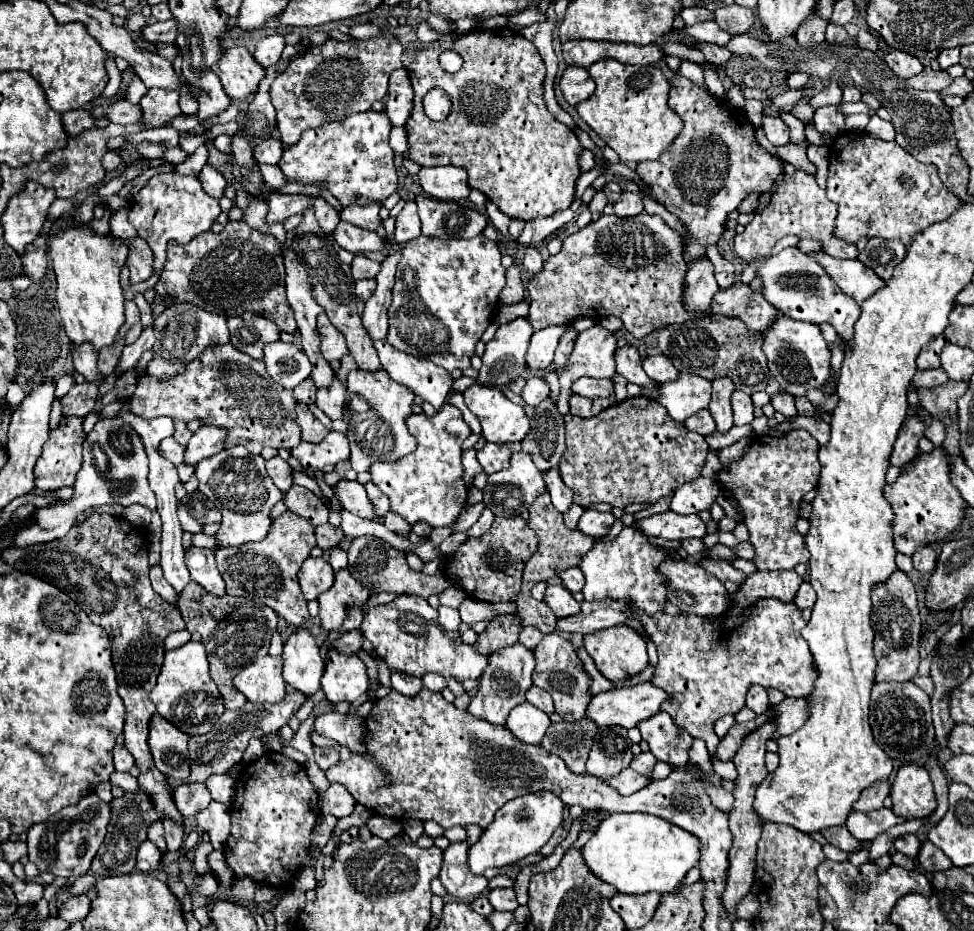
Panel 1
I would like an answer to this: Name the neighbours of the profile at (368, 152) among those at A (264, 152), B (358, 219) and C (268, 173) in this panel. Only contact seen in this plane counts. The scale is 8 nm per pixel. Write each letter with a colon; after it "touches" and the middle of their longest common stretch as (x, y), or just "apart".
A: touches (281, 155)
B: touches (363, 204)
C: touches (282, 174)

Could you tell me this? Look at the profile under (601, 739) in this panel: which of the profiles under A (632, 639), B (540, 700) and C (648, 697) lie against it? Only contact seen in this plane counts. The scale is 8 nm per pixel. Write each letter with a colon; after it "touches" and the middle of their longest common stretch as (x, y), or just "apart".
A: apart
B: apart
C: touches (614, 725)

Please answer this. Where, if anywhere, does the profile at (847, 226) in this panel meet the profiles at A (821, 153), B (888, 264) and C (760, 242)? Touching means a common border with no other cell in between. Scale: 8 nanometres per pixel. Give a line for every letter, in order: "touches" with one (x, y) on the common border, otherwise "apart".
A: touches (828, 167)
B: touches (888, 239)
C: touches (836, 219)

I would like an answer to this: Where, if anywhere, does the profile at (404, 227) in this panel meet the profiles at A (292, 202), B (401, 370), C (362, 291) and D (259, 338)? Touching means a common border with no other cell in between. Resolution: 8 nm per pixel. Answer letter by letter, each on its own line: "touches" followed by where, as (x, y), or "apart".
A: apart
B: apart
C: apart
D: apart

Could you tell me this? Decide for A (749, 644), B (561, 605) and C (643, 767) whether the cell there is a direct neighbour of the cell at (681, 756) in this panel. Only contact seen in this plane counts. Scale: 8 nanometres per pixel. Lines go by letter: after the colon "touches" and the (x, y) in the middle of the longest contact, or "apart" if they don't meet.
A: touches (676, 723)
B: apart
C: touches (653, 755)

